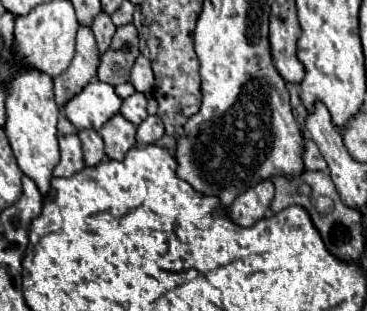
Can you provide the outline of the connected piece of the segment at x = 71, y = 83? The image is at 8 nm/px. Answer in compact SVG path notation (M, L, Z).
M79 27L75 57L65 73L55 79L55 103L63 109L69 99L79 95L85 85L89 85L99 67L99 55L95 47L95 37L89 27Z

